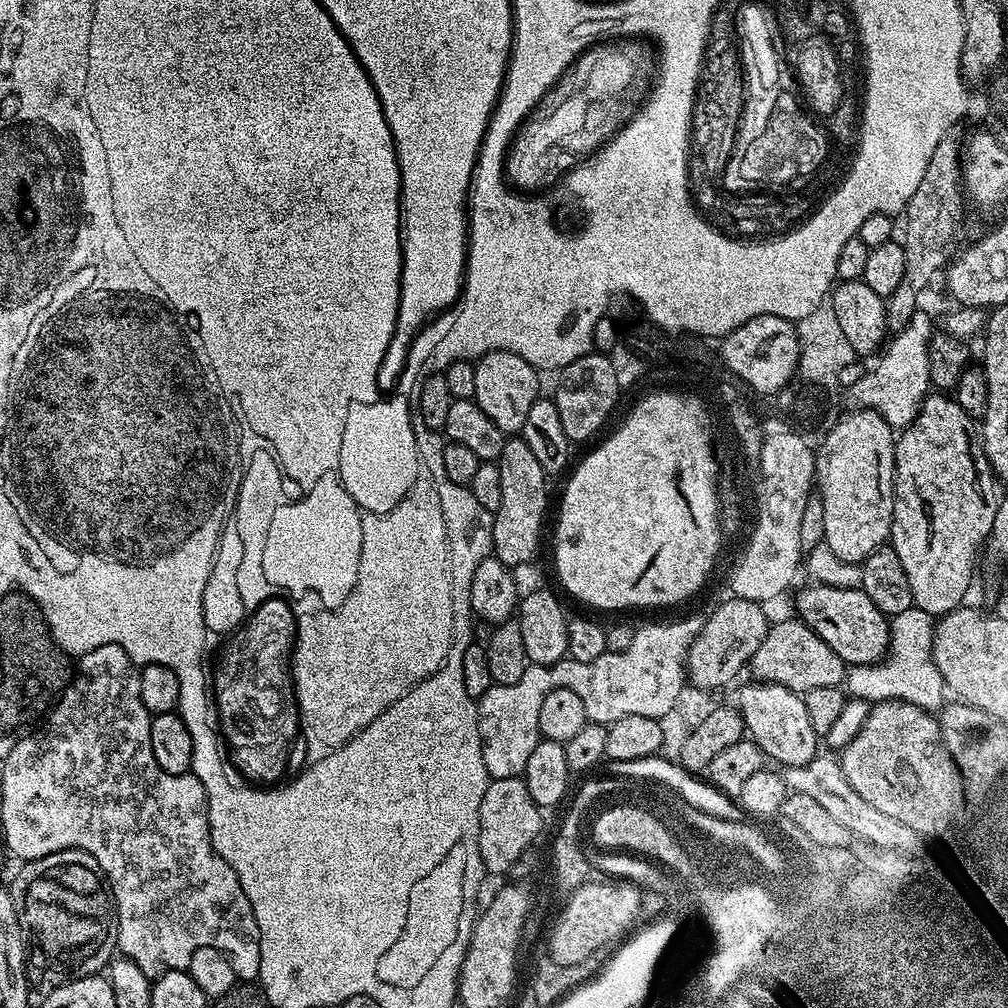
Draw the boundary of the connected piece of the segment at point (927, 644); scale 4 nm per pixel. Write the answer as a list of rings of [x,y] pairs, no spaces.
[[[912,605],[909,610],[891,617],[889,623],[888,653],[879,665],[853,665],[845,673],[845,689],[853,698],[869,704],[886,700],[900,700],[916,708],[939,711],[945,703],[946,685],[933,662],[933,634],[935,617]]]

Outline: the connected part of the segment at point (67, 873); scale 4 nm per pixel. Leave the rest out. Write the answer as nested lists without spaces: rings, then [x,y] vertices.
[[[71,848],[27,861],[15,875],[19,883],[11,894],[24,931],[31,991],[43,998],[73,977],[103,973],[117,951],[118,922],[112,888],[98,862]]]

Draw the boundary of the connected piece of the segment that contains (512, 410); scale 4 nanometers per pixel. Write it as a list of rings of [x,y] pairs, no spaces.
[[[487,352],[475,365],[474,399],[482,414],[506,434],[523,433],[526,414],[530,414],[530,406],[541,395],[537,369],[518,354],[509,352]]]

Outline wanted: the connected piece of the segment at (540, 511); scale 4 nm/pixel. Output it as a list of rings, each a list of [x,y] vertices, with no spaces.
[[[523,438],[505,439],[498,463],[502,474],[502,502],[492,518],[492,550],[496,559],[516,570],[519,564],[530,563],[540,548],[540,531],[548,512],[550,476],[542,470],[542,462],[538,462]]]

